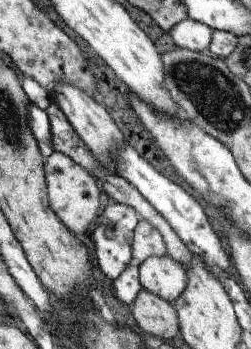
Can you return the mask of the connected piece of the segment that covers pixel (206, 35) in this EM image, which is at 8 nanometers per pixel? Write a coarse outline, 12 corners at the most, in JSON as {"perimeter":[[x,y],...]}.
{"perimeter":[[191,18],[175,24],[169,34],[177,47],[208,52],[209,26]]}

